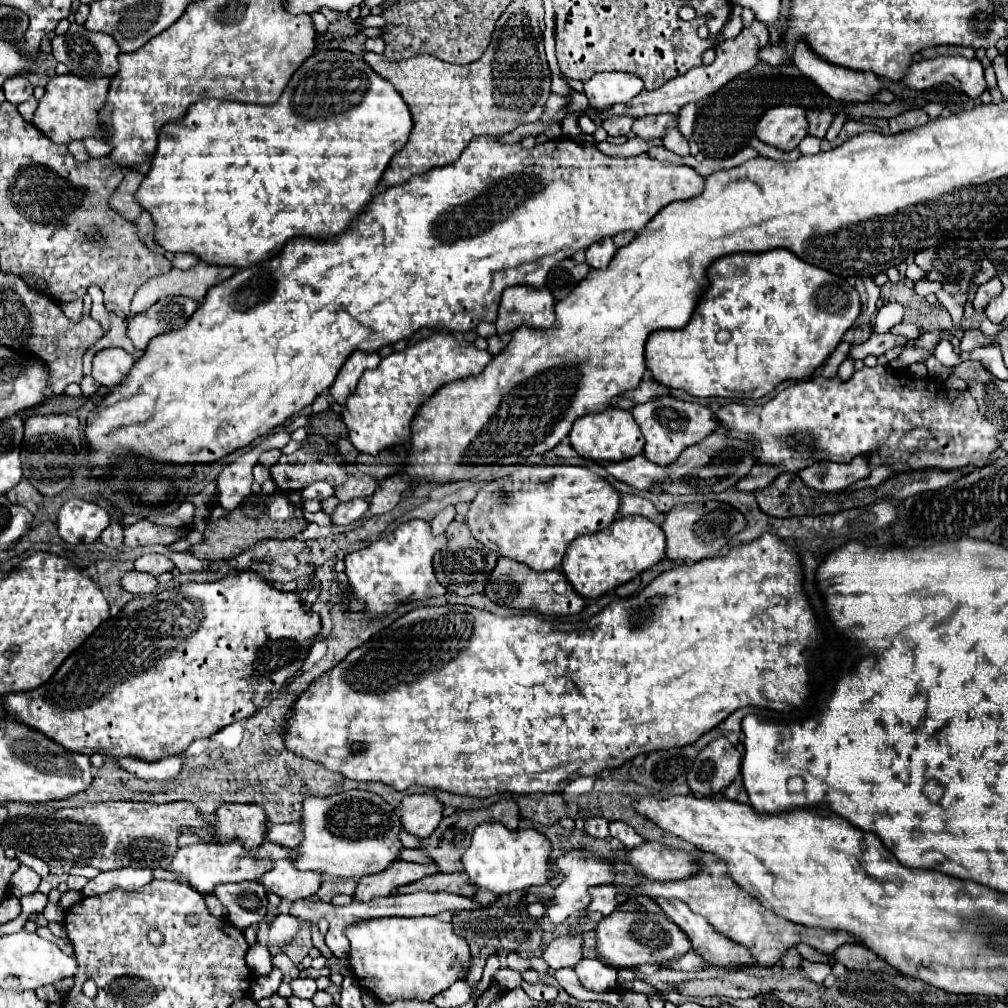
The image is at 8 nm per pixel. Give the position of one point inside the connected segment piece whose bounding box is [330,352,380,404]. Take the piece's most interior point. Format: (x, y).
(350, 373)

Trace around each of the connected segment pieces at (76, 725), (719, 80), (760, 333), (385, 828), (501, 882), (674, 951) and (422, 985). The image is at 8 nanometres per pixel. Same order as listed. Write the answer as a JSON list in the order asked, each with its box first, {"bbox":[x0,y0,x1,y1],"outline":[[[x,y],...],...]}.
[{"bbox":[4,572,322,762],"outline":[[[242,572],[240,576],[226,576],[222,580],[204,582],[204,584],[186,582],[186,584],[180,584],[178,590],[170,588],[170,590],[160,590],[156,594],[146,594],[142,598],[132,598],[120,610],[120,614],[122,616],[116,616],[116,618],[102,622],[98,626],[98,630],[94,630],[94,634],[72,656],[68,656],[68,660],[58,668],[58,672],[46,684],[42,684],[36,690],[30,690],[30,692],[8,694],[4,698],[8,718],[14,718],[18,722],[32,726],[34,730],[54,738],[58,744],[62,744],[64,748],[68,748],[72,752],[82,752],[86,756],[100,752],[106,758],[132,756],[132,758],[142,758],[142,760],[154,762],[154,760],[160,760],[166,756],[180,754],[194,740],[210,738],[220,728],[252,716],[254,710],[258,708],[258,702],[262,702],[266,696],[270,696],[272,690],[278,692],[288,682],[288,676],[290,676],[290,680],[296,676],[296,672],[302,668],[302,662],[306,660],[306,656],[312,648],[312,640],[320,634],[320,628],[322,628],[320,616],[312,610],[306,612],[306,608],[300,600],[300,594],[276,590],[266,580],[262,580],[262,576],[256,572]]]},{"bbox":[592,20,770,122],"outline":[[[754,20],[754,24],[750,28],[742,28],[742,32],[736,38],[724,40],[722,44],[716,46],[716,60],[710,66],[692,68],[684,76],[678,76],[676,80],[668,80],[662,88],[644,90],[644,92],[640,92],[636,98],[632,98],[626,104],[614,104],[614,106],[610,106],[606,110],[600,110],[592,120],[594,122],[604,122],[610,116],[634,116],[634,118],[642,118],[646,114],[678,114],[678,110],[684,104],[704,100],[706,96],[714,94],[718,88],[722,88],[722,84],[734,80],[738,74],[744,74],[750,68],[754,68],[758,64],[758,50],[764,44],[768,44],[768,40],[770,40],[768,28],[762,22]]]},{"bbox":[644,248,860,400],"outline":[[[776,248],[762,254],[722,256],[708,266],[708,278],[710,288],[700,298],[690,322],[682,330],[652,332],[644,352],[646,366],[658,384],[684,390],[696,398],[724,396],[756,400],[786,380],[802,380],[814,374],[860,314],[860,298],[854,288],[846,286],[840,276],[798,260],[790,250]]]},{"bbox":[294,790,402,878],"outline":[[[350,790],[350,792],[334,794],[330,798],[308,796],[304,804],[302,826],[304,826],[304,842],[296,848],[298,858],[294,862],[298,870],[314,870],[338,878],[362,878],[388,868],[400,856],[402,850],[402,842],[398,838],[402,830],[398,810],[392,808],[382,796],[364,790]]]},{"bbox":[462,822,556,896],"outline":[[[486,822],[474,830],[472,844],[462,856],[462,864],[472,884],[502,896],[514,890],[542,886],[550,878],[554,878],[556,874],[554,870],[550,870],[550,852],[550,840],[538,830],[508,830],[500,822]]]},{"bbox":[596,912,692,968],"outline":[[[612,912],[600,922],[596,934],[600,960],[616,968],[638,968],[642,964],[662,966],[670,960],[684,956],[692,948],[688,936],[662,912]]]},{"bbox":[344,916,470,1002],"outline":[[[420,916],[420,918],[376,918],[376,920],[364,920],[358,924],[352,924],[344,932],[350,940],[350,966],[352,974],[356,976],[358,984],[376,994],[380,1002],[394,1002],[394,1000],[422,1000],[428,1002],[442,990],[446,990],[450,984],[464,980],[470,968],[470,948],[468,942],[462,940],[452,928],[452,924]]]}]

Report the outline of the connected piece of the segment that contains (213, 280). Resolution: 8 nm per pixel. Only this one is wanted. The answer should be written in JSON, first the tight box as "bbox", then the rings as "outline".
{"bbox":[132,262,230,314],"outline":[[[198,262],[190,270],[170,270],[162,276],[156,276],[154,280],[148,280],[138,288],[134,300],[132,300],[132,314],[144,312],[150,308],[150,304],[158,302],[164,296],[188,296],[198,302],[206,296],[206,272],[208,272],[208,288],[226,280],[230,276],[230,268],[222,266],[206,266],[206,262]]]}

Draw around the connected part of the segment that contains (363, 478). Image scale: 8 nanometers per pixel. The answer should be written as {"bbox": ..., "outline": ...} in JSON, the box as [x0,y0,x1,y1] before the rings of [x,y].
{"bbox":[334,464,376,502],"outline":[[[350,464],[350,472],[346,476],[346,482],[340,486],[334,486],[334,494],[340,502],[352,500],[352,498],[370,498],[376,490],[376,480],[368,474],[360,472],[354,464]]]}

